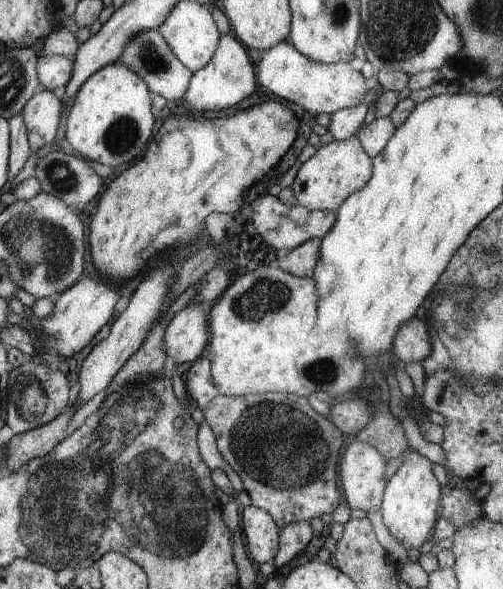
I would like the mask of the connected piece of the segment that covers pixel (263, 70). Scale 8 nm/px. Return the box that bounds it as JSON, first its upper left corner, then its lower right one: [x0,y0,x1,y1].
[257,41,368,115]

